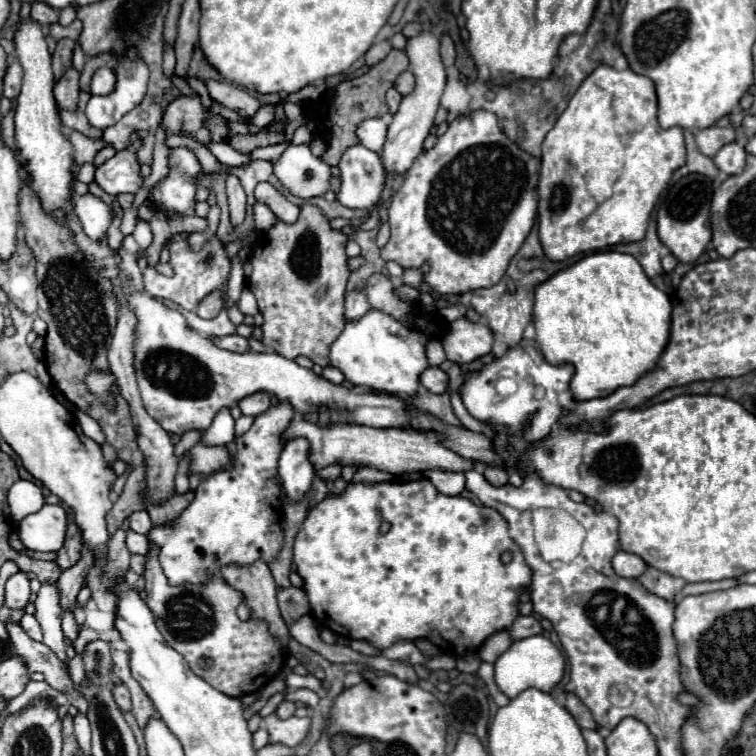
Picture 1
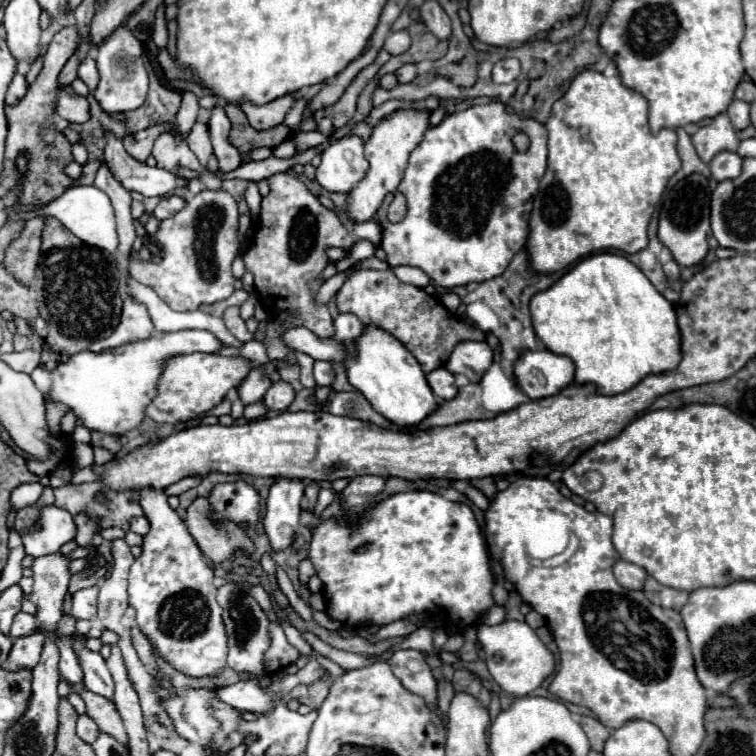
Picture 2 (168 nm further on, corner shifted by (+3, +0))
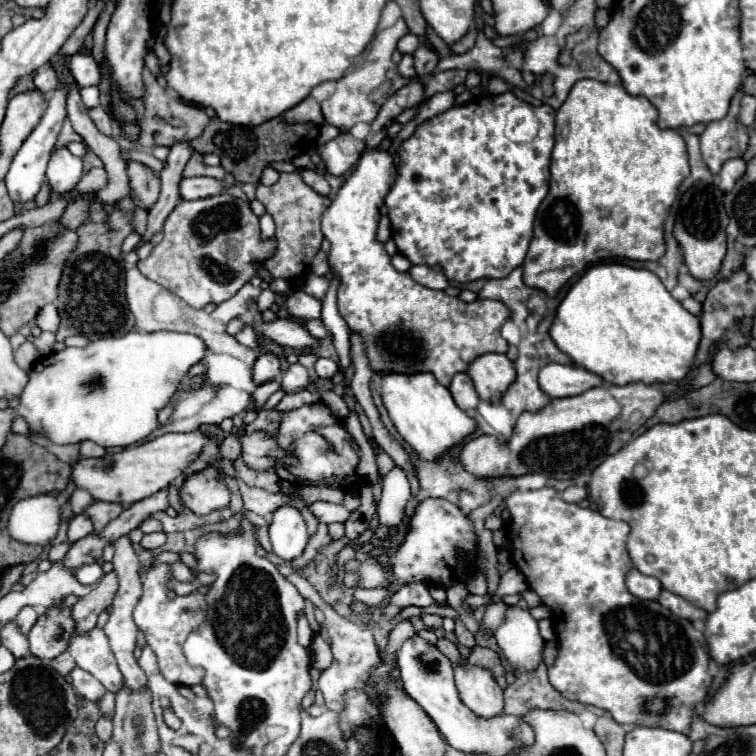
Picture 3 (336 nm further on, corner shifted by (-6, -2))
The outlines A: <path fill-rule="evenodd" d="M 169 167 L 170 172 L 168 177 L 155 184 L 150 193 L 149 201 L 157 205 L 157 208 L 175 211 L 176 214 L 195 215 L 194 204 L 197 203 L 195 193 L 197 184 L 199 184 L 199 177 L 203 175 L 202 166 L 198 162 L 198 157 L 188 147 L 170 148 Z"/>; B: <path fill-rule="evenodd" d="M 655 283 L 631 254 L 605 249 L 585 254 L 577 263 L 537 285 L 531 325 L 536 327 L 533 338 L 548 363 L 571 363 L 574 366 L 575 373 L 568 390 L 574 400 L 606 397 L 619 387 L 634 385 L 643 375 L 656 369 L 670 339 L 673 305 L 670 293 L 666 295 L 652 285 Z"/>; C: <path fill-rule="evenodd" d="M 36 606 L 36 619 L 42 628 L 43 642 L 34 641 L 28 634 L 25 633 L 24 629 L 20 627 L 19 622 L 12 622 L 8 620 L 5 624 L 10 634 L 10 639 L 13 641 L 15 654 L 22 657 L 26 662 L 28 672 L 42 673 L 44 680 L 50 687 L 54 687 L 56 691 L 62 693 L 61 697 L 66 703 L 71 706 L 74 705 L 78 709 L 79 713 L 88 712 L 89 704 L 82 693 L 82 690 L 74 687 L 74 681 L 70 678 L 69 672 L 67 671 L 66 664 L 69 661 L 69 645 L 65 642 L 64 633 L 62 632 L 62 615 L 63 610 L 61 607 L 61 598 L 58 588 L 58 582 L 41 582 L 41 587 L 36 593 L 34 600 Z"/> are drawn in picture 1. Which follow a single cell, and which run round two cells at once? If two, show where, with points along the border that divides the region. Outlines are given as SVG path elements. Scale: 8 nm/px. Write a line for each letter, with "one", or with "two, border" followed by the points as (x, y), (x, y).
A: one
B: one
C: two, border (42, 642), (55, 654), (65, 665)

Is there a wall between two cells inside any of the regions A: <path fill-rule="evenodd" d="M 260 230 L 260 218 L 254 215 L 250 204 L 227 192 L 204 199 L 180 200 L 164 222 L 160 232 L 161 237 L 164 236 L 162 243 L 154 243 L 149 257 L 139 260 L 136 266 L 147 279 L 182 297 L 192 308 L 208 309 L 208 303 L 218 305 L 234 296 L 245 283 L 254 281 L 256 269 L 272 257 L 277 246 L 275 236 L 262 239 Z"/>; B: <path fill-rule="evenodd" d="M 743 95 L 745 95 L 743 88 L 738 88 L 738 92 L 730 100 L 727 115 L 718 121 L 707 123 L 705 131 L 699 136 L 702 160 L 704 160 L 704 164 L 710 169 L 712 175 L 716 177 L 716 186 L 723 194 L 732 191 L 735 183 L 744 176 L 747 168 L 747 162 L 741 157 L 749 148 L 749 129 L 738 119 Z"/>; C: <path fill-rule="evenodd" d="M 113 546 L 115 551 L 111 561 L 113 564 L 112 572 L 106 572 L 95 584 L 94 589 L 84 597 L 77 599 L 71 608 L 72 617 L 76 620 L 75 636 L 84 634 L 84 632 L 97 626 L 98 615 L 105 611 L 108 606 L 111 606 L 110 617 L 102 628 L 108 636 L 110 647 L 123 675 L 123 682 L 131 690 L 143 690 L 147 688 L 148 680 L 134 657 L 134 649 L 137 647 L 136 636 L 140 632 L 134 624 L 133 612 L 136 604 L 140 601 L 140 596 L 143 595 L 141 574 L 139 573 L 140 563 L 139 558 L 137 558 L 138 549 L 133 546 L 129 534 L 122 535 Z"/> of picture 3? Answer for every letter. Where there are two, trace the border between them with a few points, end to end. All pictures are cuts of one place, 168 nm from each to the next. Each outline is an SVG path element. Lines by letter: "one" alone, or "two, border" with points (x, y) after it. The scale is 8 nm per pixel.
A: one
B: two, border (740, 158), (734, 157), (726, 160), (716, 176)
C: two, border (113, 569), (118, 580), (118, 587), (110, 603), (111, 605)

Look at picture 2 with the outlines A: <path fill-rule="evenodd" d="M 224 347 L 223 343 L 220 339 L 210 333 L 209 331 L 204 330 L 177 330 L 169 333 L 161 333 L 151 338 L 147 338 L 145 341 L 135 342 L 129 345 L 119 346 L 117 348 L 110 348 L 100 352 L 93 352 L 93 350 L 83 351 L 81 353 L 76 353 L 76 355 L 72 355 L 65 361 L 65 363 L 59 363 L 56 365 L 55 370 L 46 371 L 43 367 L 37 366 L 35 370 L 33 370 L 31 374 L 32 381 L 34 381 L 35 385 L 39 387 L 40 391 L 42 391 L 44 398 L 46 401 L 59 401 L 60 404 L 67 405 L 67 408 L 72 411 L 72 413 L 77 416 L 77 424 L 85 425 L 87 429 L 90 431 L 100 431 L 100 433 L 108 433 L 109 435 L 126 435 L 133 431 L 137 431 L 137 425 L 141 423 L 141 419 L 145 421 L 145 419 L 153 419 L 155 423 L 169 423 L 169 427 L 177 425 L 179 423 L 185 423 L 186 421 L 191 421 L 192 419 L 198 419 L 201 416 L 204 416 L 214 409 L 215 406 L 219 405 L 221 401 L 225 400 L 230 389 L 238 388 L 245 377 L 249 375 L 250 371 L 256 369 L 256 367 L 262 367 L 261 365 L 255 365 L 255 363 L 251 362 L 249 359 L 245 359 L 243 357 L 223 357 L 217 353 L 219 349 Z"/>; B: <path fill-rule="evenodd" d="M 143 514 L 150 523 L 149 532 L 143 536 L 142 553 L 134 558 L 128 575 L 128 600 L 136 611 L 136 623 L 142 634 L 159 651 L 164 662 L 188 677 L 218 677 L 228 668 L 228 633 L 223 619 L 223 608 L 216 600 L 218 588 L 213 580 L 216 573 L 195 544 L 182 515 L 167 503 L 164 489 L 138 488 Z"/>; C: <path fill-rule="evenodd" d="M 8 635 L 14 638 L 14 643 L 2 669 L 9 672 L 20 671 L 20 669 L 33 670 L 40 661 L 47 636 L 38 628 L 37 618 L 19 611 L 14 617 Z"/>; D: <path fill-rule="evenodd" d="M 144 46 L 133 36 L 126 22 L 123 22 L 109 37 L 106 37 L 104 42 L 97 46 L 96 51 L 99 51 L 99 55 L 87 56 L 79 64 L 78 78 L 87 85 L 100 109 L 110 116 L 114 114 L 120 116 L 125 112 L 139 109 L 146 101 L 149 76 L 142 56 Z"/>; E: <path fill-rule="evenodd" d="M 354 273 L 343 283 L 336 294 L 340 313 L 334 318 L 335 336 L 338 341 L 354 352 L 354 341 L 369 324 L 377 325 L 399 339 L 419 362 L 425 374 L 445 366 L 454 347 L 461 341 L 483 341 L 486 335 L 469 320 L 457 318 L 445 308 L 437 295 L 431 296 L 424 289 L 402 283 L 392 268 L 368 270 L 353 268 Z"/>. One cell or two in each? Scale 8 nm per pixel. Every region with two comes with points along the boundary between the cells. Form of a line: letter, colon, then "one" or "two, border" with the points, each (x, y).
A: two, border (216, 352), (195, 351), (171, 356), (162, 365), (155, 393), (144, 408), (145, 418)
B: one
C: two, border (38, 628), (31, 634), (14, 638)
D: two, border (94, 56), (99, 80), (91, 93)
E: two, border (340, 312), (352, 312), (365, 326)

